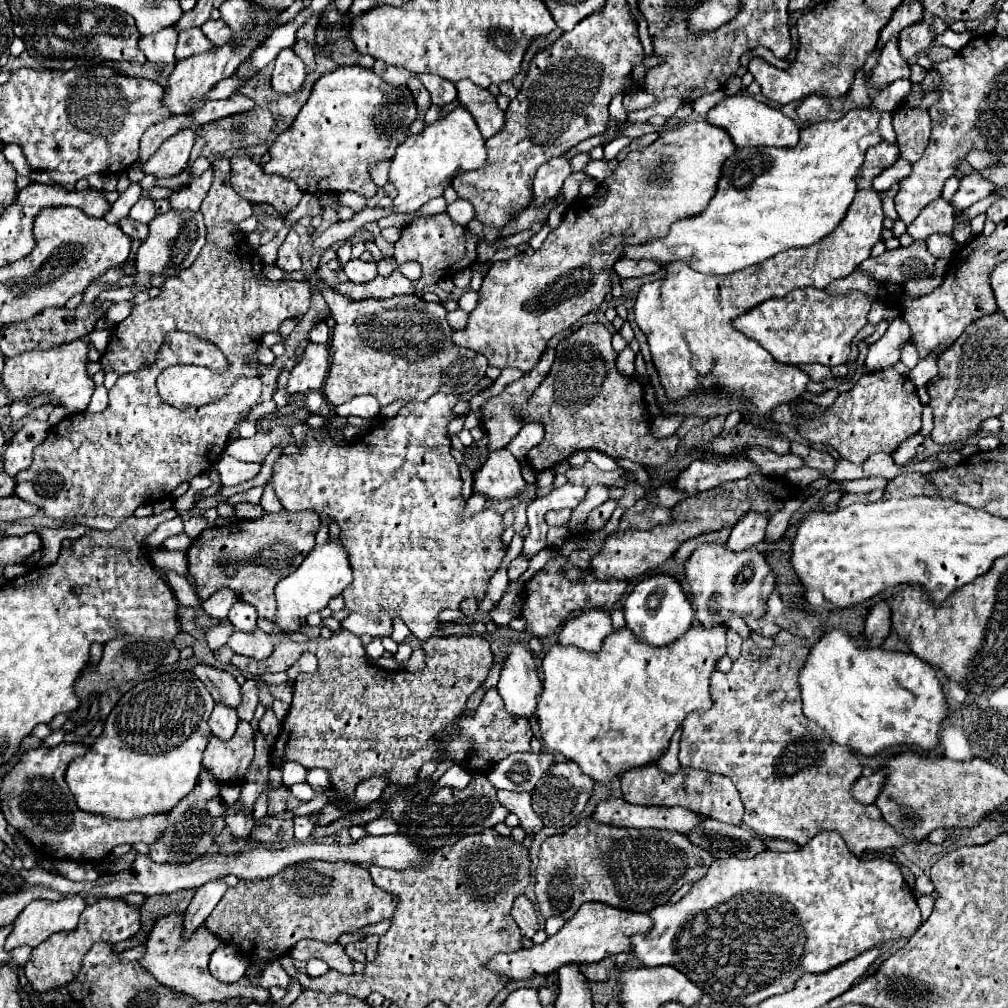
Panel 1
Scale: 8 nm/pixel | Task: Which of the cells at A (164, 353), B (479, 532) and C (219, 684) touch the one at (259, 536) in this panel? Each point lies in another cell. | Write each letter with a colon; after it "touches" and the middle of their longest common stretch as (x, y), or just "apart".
A: apart
B: touches (304, 510)
C: apart

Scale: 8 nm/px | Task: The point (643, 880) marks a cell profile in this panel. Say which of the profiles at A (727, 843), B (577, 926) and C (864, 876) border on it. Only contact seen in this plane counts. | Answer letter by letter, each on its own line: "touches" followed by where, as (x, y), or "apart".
A: touches (700, 846)
B: touches (609, 905)
C: touches (706, 872)

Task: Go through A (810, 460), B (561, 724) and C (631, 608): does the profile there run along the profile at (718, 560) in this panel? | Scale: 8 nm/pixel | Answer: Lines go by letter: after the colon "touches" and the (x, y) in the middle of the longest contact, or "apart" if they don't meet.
A: apart
B: touches (710, 627)
C: touches (692, 608)

